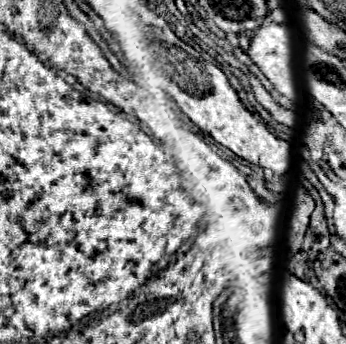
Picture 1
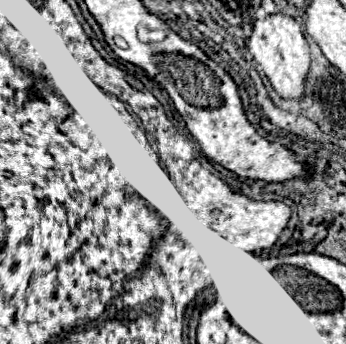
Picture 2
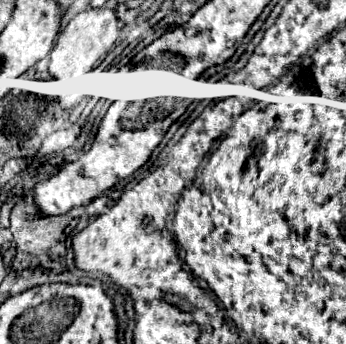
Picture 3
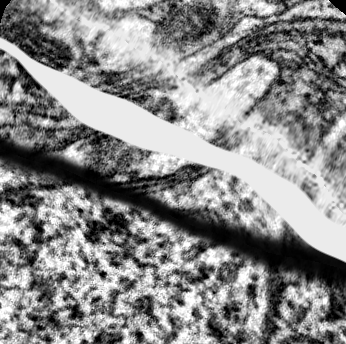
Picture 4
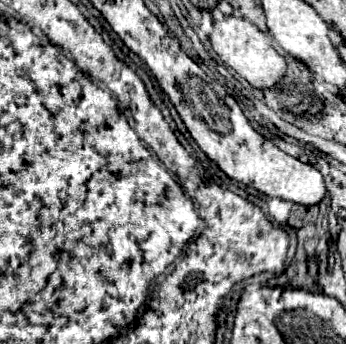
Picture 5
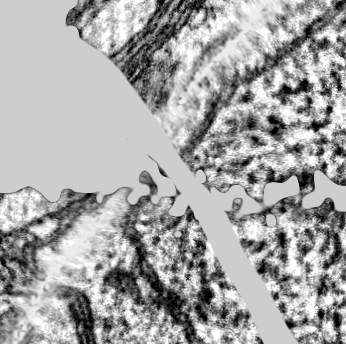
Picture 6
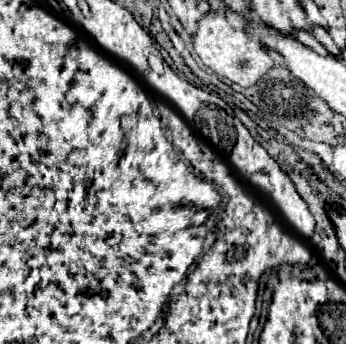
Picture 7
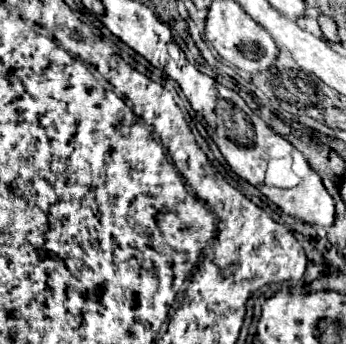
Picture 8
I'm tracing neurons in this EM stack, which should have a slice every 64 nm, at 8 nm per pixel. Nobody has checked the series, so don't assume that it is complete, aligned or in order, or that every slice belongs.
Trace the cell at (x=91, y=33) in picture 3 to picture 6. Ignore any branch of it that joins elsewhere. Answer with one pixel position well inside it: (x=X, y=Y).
(x=128, y=11)

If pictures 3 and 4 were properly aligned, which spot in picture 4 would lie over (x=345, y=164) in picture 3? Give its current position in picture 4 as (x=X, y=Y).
(x=65, y=305)

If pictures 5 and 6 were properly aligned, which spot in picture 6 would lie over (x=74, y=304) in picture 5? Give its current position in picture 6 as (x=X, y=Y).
(x=284, y=299)

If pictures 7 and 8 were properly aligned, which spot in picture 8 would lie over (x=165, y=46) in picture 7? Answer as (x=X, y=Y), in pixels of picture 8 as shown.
(x=181, y=36)

